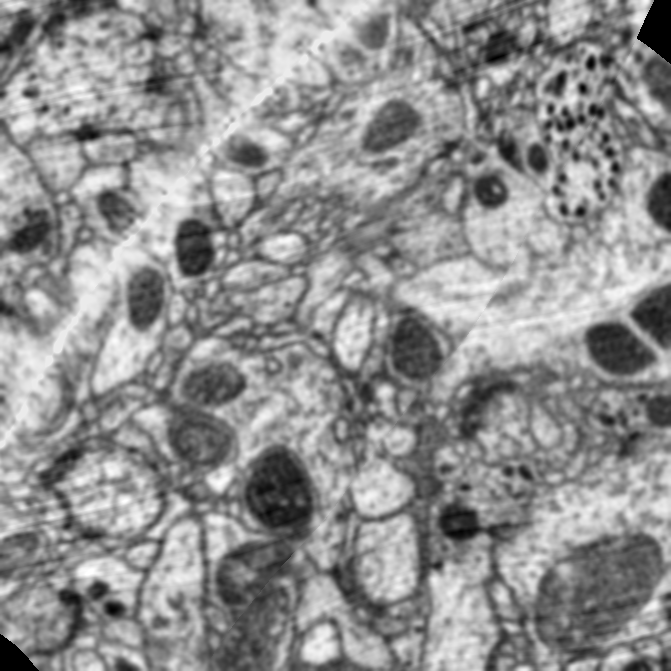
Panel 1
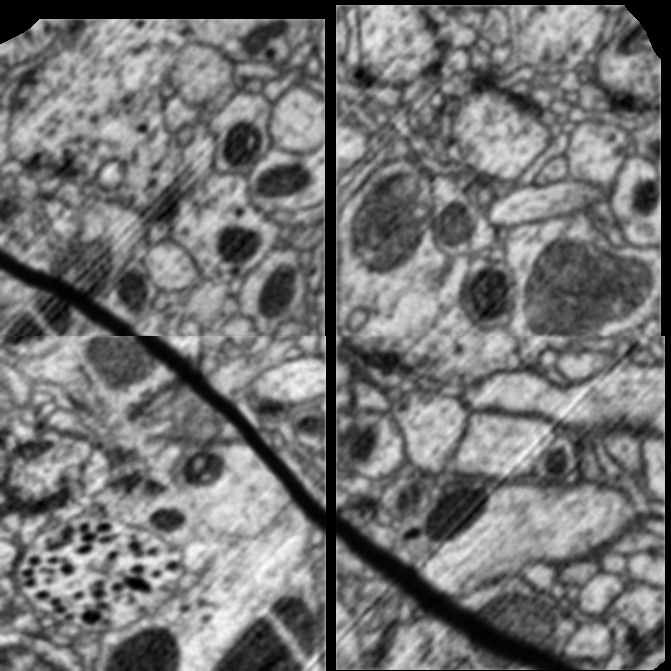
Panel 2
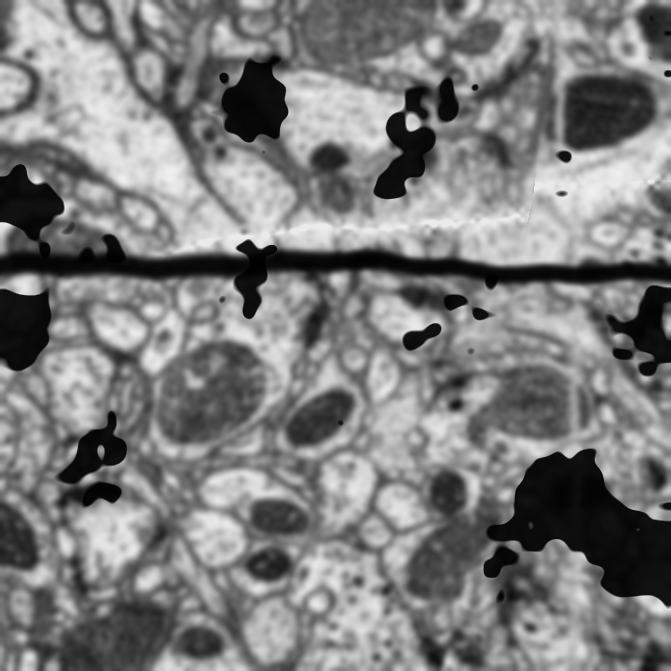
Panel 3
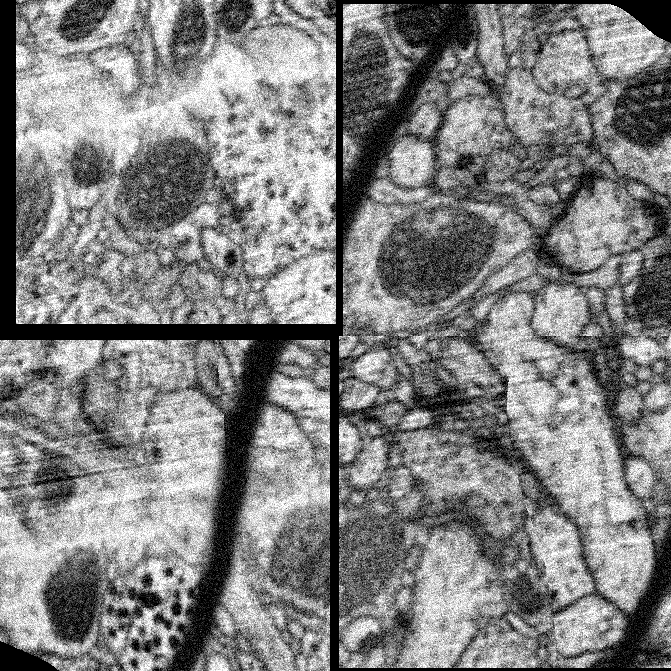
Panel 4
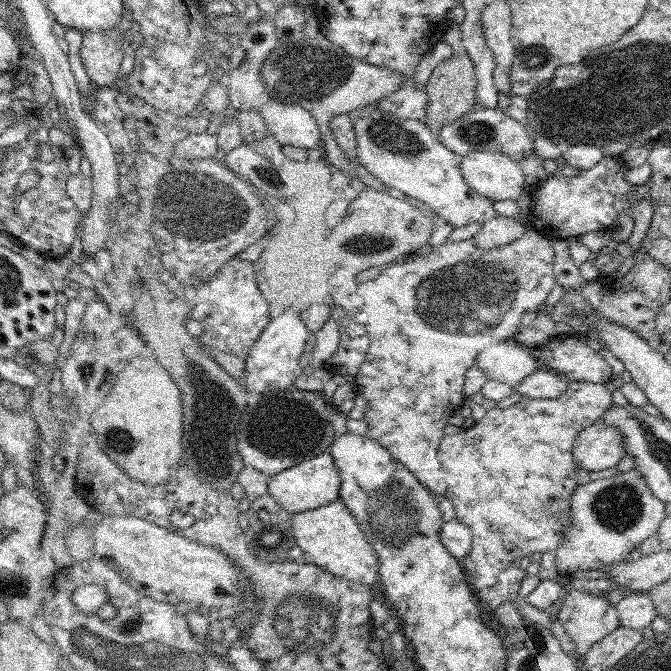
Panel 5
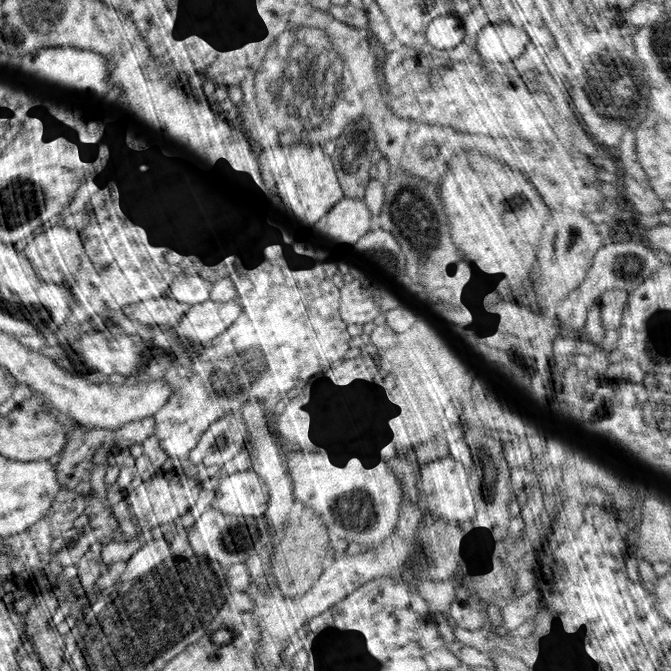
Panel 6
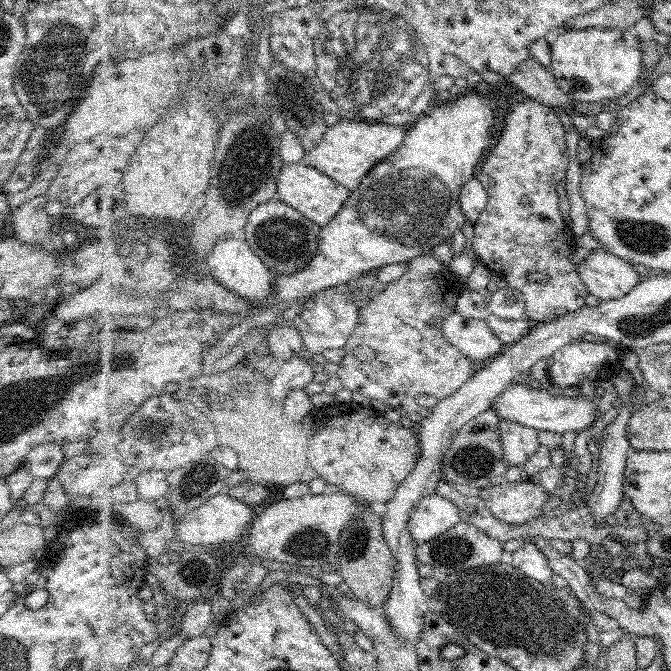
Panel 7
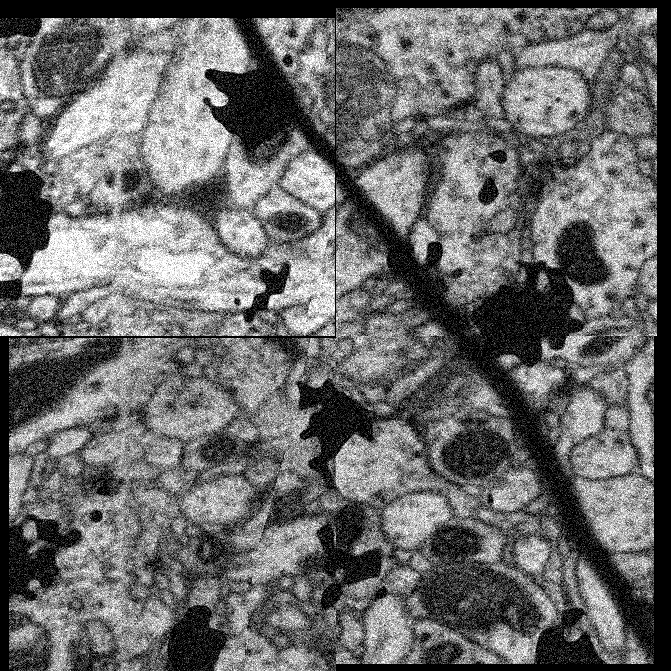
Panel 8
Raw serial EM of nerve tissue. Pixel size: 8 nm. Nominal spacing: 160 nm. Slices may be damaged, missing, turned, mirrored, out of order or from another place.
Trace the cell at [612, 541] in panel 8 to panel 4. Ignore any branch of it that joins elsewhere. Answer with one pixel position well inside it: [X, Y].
[626, 33]

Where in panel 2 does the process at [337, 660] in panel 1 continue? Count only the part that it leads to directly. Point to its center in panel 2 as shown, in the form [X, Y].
[576, 366]

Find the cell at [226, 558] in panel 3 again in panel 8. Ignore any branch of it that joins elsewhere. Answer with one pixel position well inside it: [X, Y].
[408, 521]

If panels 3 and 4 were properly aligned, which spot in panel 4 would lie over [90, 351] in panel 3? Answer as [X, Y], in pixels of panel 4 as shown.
[449, 127]

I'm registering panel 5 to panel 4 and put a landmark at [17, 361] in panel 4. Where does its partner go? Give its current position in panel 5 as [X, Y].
[101, 585]

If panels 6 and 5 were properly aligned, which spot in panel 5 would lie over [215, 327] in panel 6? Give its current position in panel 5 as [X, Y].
[478, 352]

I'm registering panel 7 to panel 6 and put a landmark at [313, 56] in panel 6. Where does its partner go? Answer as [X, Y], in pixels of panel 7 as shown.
[356, 43]

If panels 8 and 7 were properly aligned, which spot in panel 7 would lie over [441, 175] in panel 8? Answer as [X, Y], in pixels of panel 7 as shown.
[474, 138]

